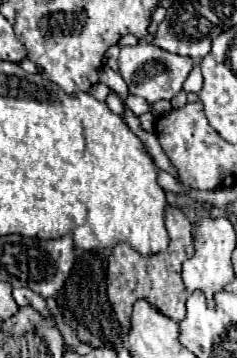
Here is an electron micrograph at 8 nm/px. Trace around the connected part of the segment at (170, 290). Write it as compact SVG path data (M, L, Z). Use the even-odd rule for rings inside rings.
M167 209L167 231L169 231L169 249L165 253L157 253L151 257L143 257L135 253L127 243L115 245L109 255L109 267L107 267L107 297L113 305L115 317L121 323L125 331L131 329L131 305L137 299L149 301L151 307L155 307L159 313L173 321L181 321L185 317L185 301L189 297L183 281L181 281L181 265L185 259L193 253L193 225L189 219L177 209Z

